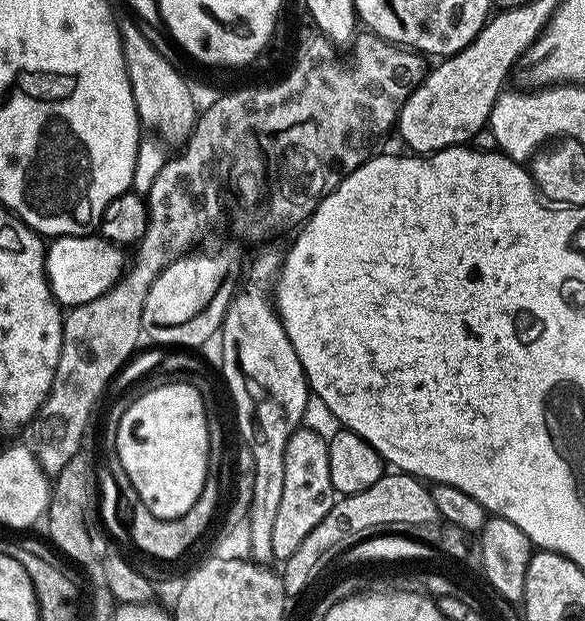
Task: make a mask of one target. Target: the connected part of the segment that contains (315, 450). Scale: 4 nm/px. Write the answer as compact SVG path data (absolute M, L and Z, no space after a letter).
M301 425L289 439L283 457L283 498L279 500L279 513L275 513L275 530L271 532L273 559L289 559L303 545L303 539L327 517L327 513L331 513L334 502L329 444L307 425Z

